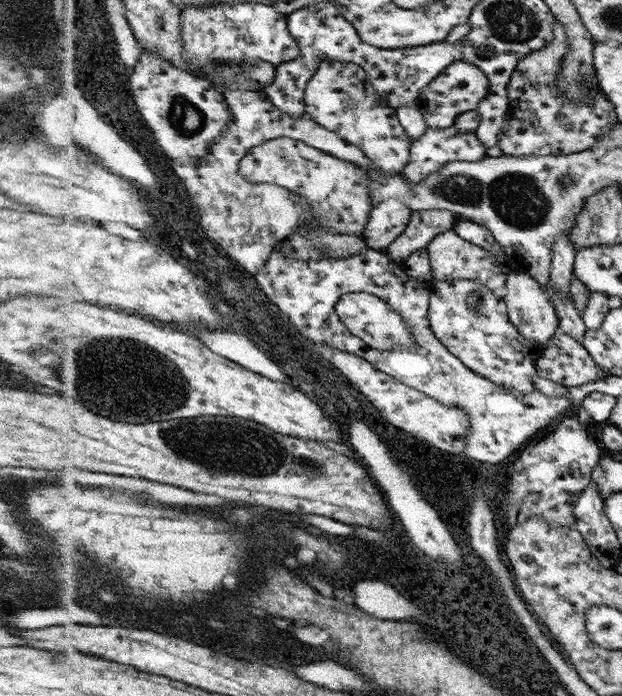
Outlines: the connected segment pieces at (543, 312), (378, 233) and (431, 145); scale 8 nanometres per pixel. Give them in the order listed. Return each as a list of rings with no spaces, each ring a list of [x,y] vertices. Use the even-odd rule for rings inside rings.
[[[509,271],[501,297],[507,306],[508,319],[515,325],[515,328],[518,328],[524,338],[533,339],[533,342],[542,344],[545,348],[559,328],[559,316],[556,314],[556,308],[551,303],[550,297],[543,293],[534,277],[523,271]]]
[[[388,199],[377,204],[364,230],[367,246],[384,250],[405,231],[408,223],[415,221],[412,212],[414,210],[404,204],[403,199]]]
[[[454,125],[435,129],[428,127],[420,138],[413,138],[410,146],[411,158],[402,170],[404,177],[413,183],[419,183],[429,172],[436,172],[444,164],[452,161],[474,162],[488,156],[486,148],[473,132],[462,134]]]

